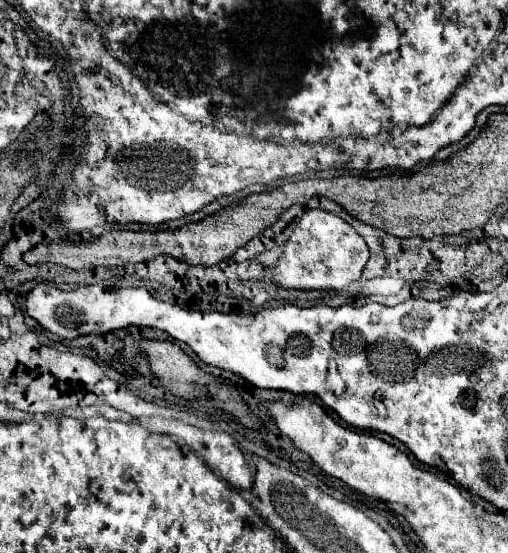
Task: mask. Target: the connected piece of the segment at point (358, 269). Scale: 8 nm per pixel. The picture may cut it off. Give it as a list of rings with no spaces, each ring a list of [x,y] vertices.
[[[309,209],[309,213],[301,217],[297,227],[289,235],[285,243],[285,251],[281,253],[277,263],[271,267],[271,275],[267,275],[267,279],[271,279],[275,285],[283,289],[343,291],[353,281],[361,279],[367,259],[369,259],[369,249],[349,223],[345,223],[341,217],[327,213],[323,209]]]

